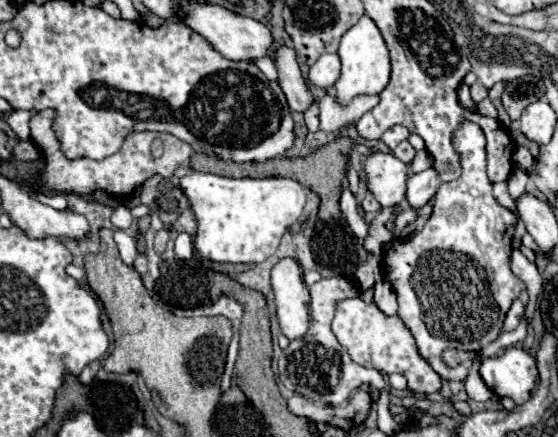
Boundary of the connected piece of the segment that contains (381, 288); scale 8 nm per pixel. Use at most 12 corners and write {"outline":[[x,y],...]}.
{"outline":[[386,278],[374,286],[378,308],[394,316],[398,310],[396,294]]}

